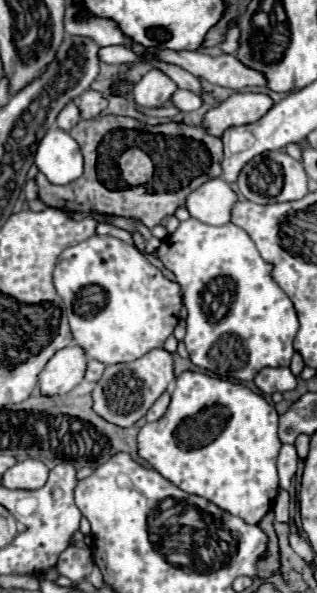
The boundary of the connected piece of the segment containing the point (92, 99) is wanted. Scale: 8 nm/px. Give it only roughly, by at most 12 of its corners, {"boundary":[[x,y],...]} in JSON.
{"boundary":[[88,89],[78,101],[84,119],[100,115],[108,99]]}

